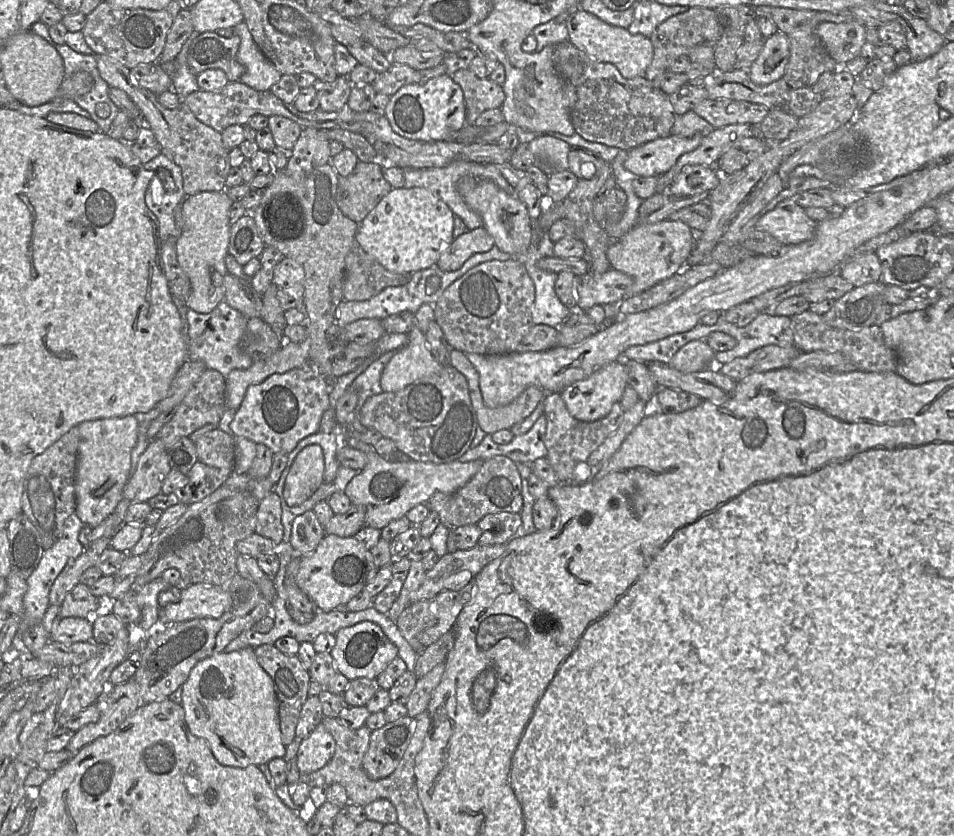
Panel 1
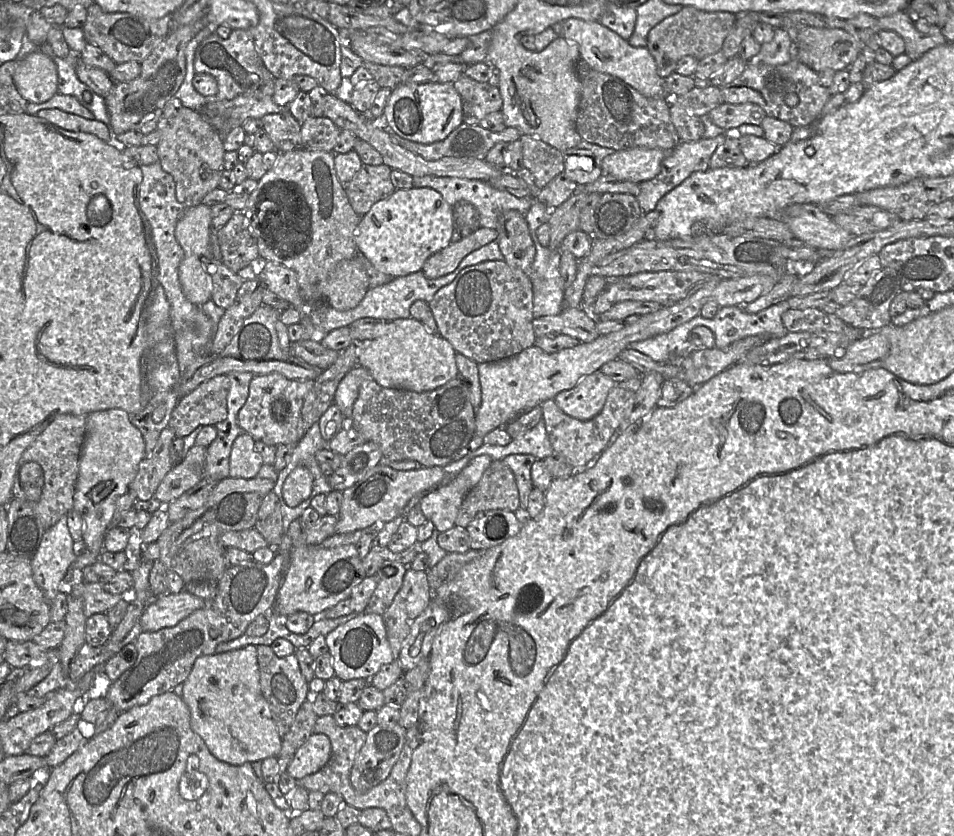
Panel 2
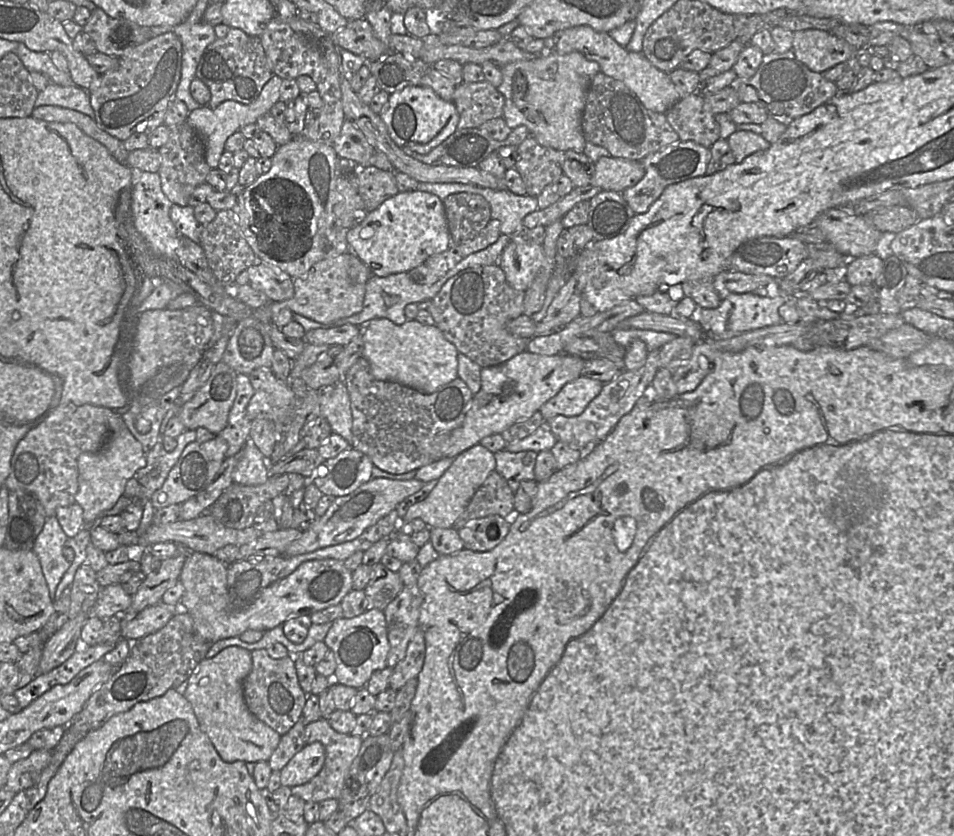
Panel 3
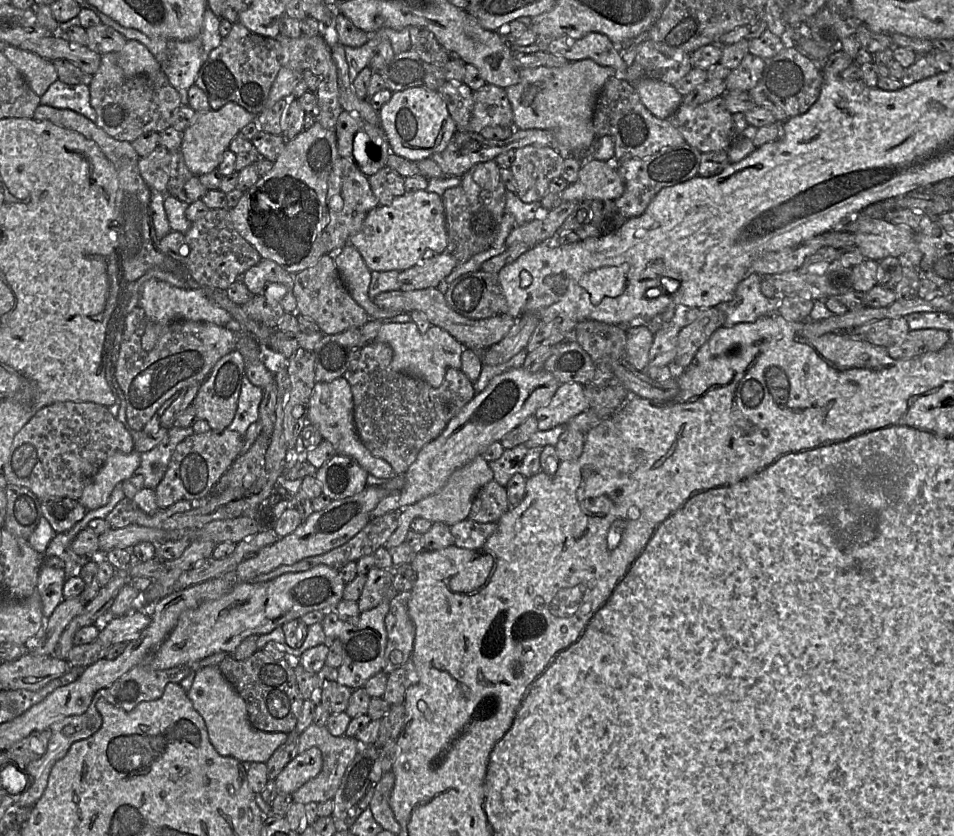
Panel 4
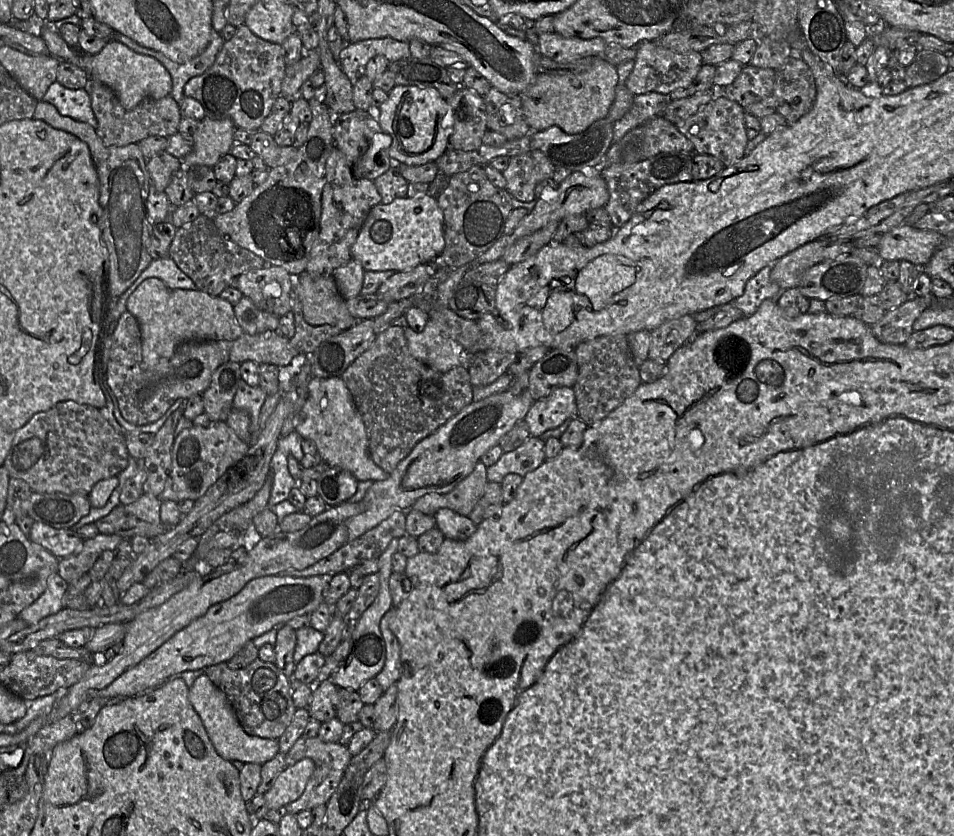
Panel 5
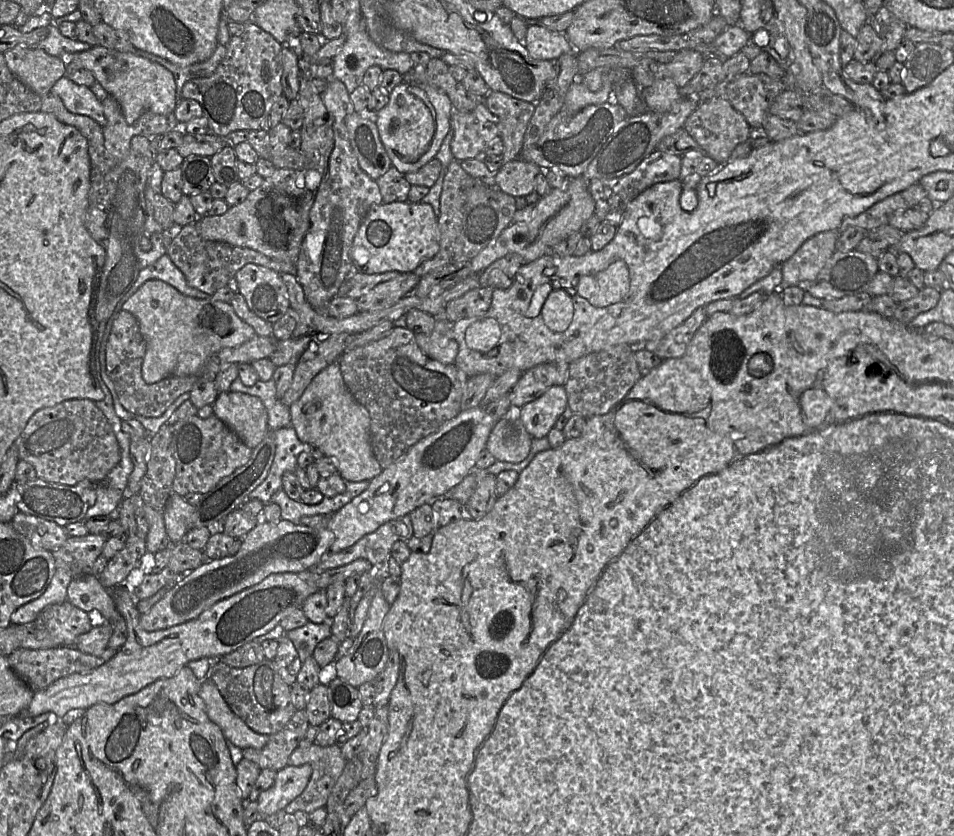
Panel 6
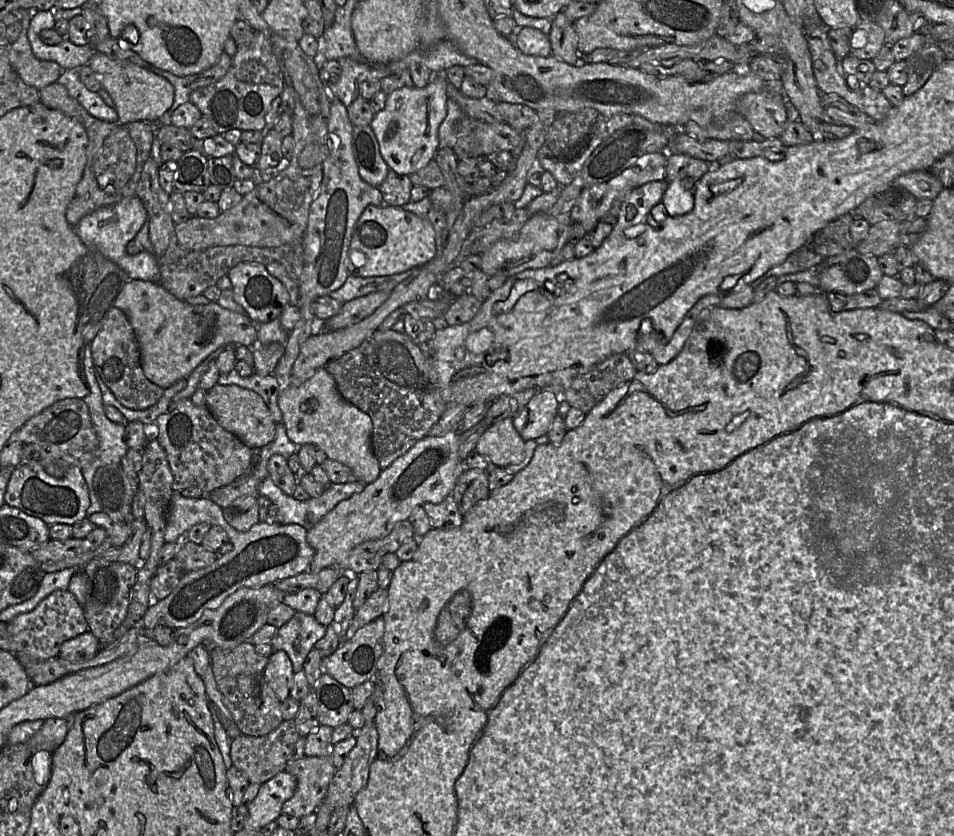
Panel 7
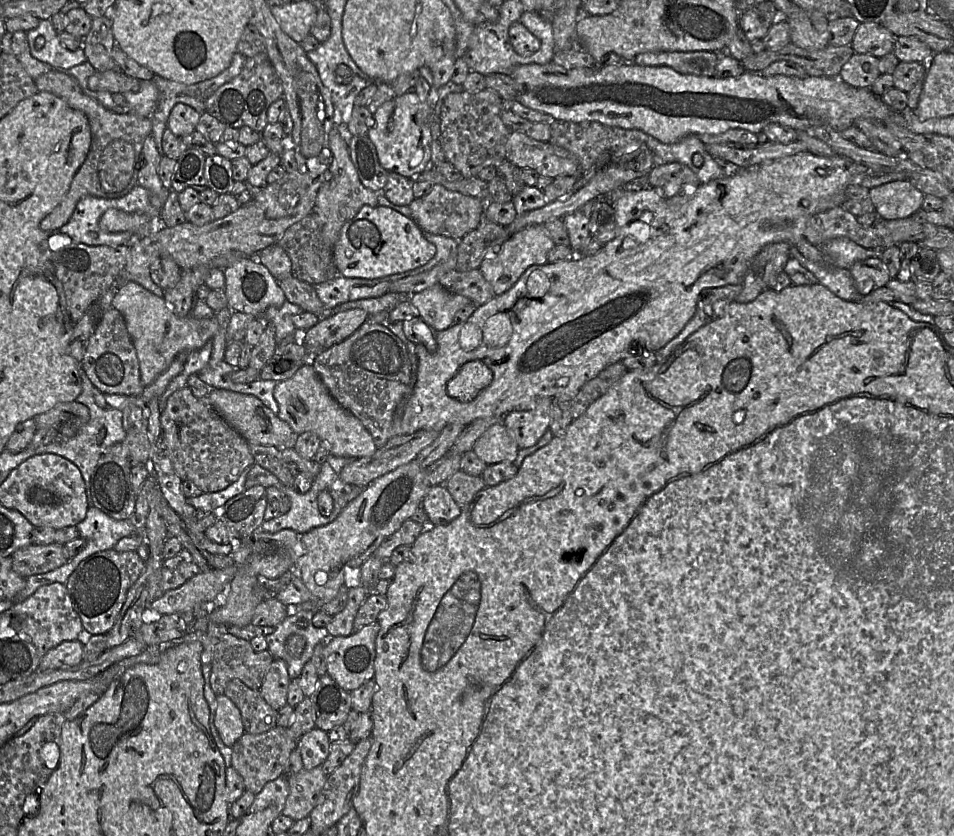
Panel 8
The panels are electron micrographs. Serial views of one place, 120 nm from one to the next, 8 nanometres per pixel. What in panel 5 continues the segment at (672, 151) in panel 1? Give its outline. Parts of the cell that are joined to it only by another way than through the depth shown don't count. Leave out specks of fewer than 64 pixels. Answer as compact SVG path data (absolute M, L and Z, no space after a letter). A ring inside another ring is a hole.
M591 170L589 172L575 171L572 172L555 192L551 192L543 197L537 198L534 208L528 215L520 221L515 230L509 235L503 235L501 238L485 253L477 257L470 263L463 265L465 273L477 266L501 259L506 250L518 239L528 236L535 231L543 228L552 221L561 221L567 216L575 214L586 214L588 211L601 208L609 200L607 185L600 170Z

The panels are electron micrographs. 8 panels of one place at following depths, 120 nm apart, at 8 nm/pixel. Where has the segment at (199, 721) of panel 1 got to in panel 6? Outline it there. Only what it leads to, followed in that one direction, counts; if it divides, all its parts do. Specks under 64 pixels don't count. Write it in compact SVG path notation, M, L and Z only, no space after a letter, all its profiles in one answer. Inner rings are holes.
M210 679L202 681L199 695L205 703L209 719L218 725L227 742L241 749L260 749L268 742L269 735L254 732L233 713Z

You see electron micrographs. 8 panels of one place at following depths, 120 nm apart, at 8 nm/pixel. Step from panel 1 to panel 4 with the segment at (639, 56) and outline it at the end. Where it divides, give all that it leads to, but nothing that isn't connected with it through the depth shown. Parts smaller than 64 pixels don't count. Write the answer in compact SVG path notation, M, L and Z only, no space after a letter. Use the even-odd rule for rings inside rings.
M591 32L580 39L570 36L551 39L547 52L563 56L571 62L592 59L601 66L615 69L615 77L626 78L628 66L622 59L620 49L605 34L599 32ZM641 78L634 83L634 87L644 106L660 119L668 119L684 97L673 85L652 78Z

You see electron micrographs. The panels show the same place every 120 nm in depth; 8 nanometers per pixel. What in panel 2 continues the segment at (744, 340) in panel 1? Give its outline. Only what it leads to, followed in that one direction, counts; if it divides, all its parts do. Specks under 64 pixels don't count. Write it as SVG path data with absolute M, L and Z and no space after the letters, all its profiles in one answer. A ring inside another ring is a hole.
M787 300L757 313L748 313L741 306L726 306L720 307L712 319L706 319L699 314L689 324L708 325L715 336L715 347L724 349L748 336L762 336L767 339L784 337L788 330L783 324L782 315L788 309Z

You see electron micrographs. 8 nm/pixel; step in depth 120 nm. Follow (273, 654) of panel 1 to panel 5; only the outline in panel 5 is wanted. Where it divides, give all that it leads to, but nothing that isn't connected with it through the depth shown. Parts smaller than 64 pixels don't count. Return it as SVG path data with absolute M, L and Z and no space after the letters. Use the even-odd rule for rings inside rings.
M257 658L245 668L230 669L226 662L221 662L207 667L205 674L225 693L247 734L278 739L290 725L297 709L292 699L290 678L274 663Z

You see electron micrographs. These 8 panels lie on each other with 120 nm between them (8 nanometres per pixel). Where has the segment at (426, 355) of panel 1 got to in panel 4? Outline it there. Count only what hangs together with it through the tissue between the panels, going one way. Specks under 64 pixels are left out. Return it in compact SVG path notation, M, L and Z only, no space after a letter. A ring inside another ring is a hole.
M384 321L374 341L386 343L392 348L392 370L418 377L434 388L443 383L449 368L461 369L461 355L465 347L447 331L435 325L421 332L412 321L403 324Z

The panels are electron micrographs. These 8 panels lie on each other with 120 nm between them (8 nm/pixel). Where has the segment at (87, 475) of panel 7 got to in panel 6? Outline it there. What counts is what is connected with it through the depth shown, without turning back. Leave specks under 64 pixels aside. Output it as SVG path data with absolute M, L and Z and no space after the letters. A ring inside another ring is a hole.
M102 384L100 389L104 393L104 399L95 402L95 405L104 414L110 423L120 447L121 457L119 463L108 473L105 480L95 484L96 501L95 504L86 512L85 520L82 521L84 523L86 520L96 516L110 516L111 513L114 513L118 509L120 502L123 500L123 491L127 486L128 477L133 471L133 465L130 459L130 436L122 430L122 420L116 415L114 411L112 397L105 384Z

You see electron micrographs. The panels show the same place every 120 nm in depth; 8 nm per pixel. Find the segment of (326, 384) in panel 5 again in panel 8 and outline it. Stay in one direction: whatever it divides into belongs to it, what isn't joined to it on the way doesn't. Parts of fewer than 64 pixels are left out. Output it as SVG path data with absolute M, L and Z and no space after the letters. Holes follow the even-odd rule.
M305 363L291 378L278 382L273 396L279 408L278 417L298 435L304 432L317 434L329 444L330 454L359 459L371 456L376 451L377 447L369 431L331 396L311 363Z

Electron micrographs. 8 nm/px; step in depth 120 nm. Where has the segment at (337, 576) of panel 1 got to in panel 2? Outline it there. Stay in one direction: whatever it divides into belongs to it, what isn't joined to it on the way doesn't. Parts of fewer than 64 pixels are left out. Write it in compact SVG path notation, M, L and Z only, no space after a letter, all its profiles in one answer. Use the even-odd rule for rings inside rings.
M299 519L291 522L288 536L292 541L290 564L277 592L273 608L276 613L289 616L302 611L317 615L349 598L352 590L364 579L362 559L354 544L333 548L306 544Z

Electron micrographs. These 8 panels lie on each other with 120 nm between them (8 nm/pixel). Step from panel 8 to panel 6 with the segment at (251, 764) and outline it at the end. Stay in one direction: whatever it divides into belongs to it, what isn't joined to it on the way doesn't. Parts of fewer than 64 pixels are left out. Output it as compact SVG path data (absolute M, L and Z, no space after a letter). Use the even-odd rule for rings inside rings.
M305 709L296 710L280 731L269 735L264 747L242 749L243 758L252 761L261 770L278 771L287 766L290 755L298 747L309 726Z

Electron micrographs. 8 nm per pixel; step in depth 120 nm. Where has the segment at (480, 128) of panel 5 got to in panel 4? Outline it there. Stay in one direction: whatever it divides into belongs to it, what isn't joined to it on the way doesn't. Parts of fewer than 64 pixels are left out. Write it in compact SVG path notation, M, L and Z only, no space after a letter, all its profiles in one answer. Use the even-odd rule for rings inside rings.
M445 81L437 89L437 91L441 95L441 97L444 99L447 105L449 114L451 115L451 117L456 123L456 131L466 132L471 115L472 115L473 105L474 105L473 91L462 81L461 82Z

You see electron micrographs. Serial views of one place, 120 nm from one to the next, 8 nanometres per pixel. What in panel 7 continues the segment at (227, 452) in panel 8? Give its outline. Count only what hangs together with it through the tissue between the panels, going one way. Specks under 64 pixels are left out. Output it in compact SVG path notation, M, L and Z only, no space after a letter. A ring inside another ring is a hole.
M191 399L172 402L166 413L161 414L151 425L151 434L157 438L164 449L173 476L172 489L180 492L186 488L198 488L204 494L232 483L246 472L250 466L251 448L246 446L234 434L225 430L215 419L207 406L196 406Z

